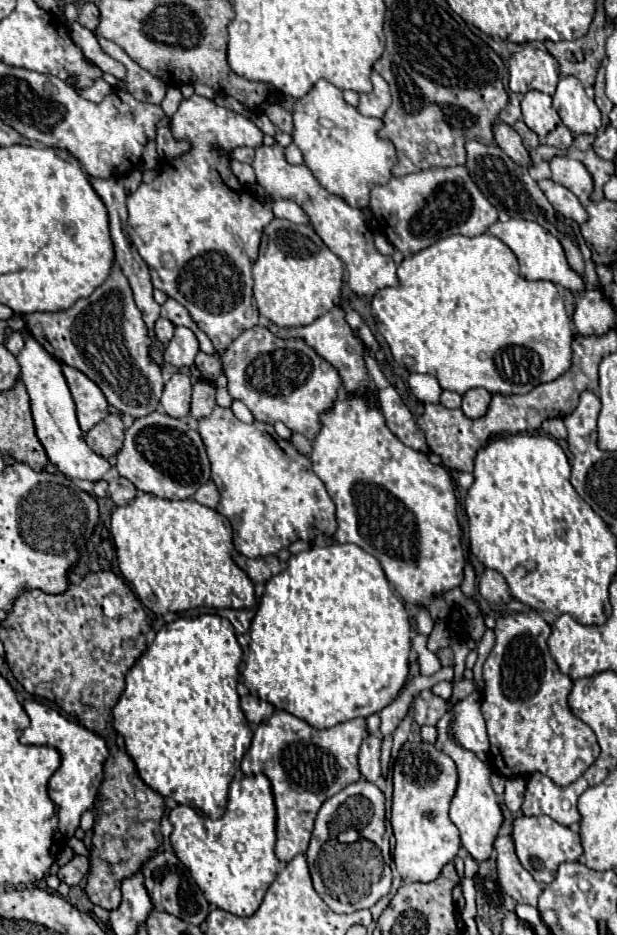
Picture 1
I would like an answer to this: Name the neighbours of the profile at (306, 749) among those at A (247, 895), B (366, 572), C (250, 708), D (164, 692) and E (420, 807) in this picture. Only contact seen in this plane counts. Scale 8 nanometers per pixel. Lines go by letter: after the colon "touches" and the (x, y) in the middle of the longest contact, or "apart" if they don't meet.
A: touches (275, 810)
B: touches (313, 726)
C: touches (265, 719)
D: touches (247, 750)
E: apart

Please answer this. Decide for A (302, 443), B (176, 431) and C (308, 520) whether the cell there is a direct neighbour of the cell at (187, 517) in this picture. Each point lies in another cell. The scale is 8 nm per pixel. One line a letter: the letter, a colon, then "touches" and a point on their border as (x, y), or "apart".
A: apart
B: touches (163, 498)
C: touches (230, 523)

